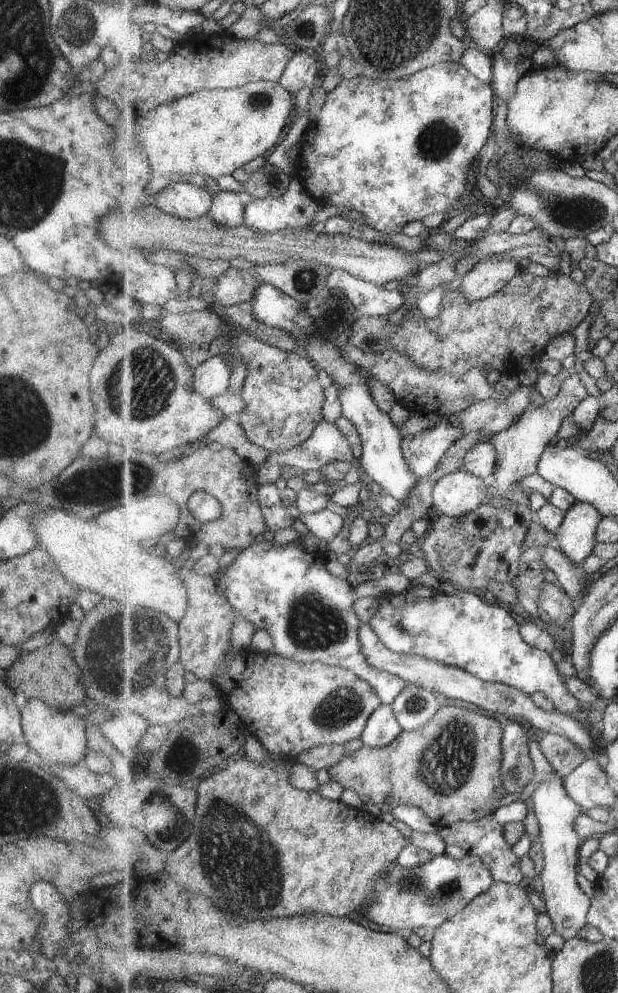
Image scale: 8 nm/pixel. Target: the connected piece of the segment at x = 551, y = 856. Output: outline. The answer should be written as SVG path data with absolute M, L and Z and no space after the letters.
M557 771L537 786L532 801L545 858L545 868L539 874L542 882L541 897L546 905L546 913L553 919L556 932L565 940L572 939L588 923L592 903L592 898L578 883L579 865L582 862L578 854L583 837L575 830L575 824L579 816L583 815L584 808L571 798L566 784L563 784L563 776Z

